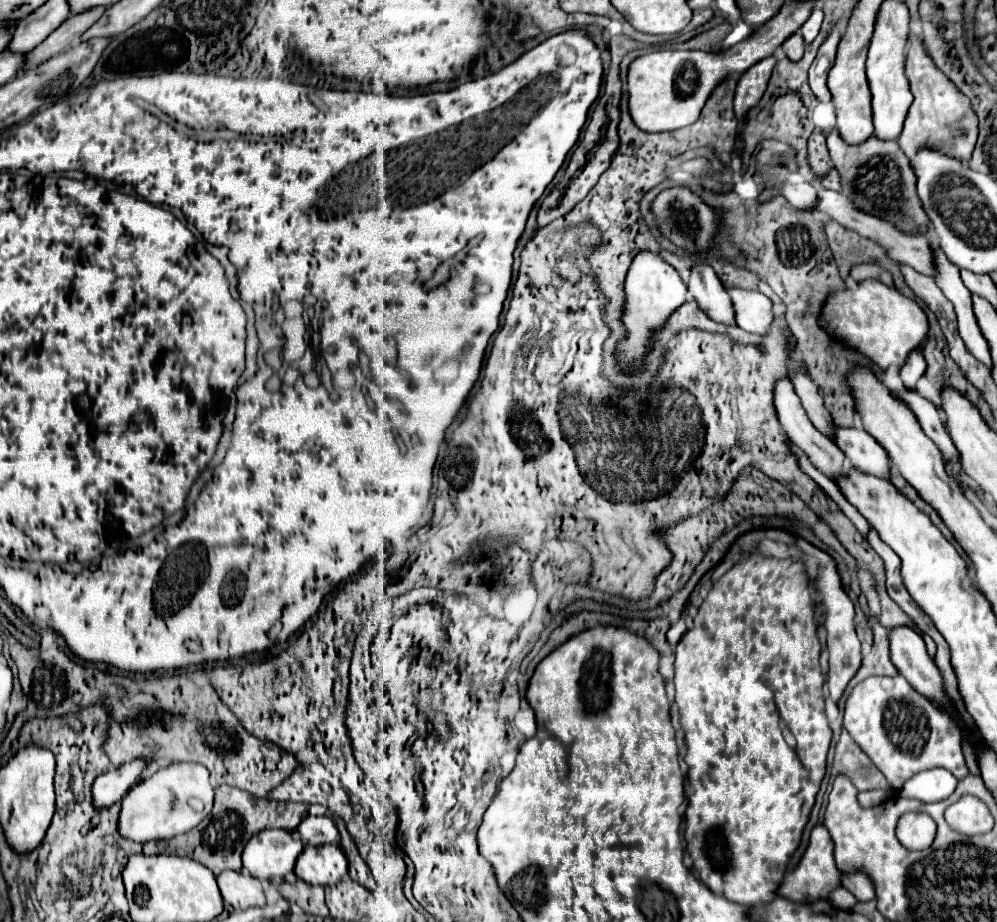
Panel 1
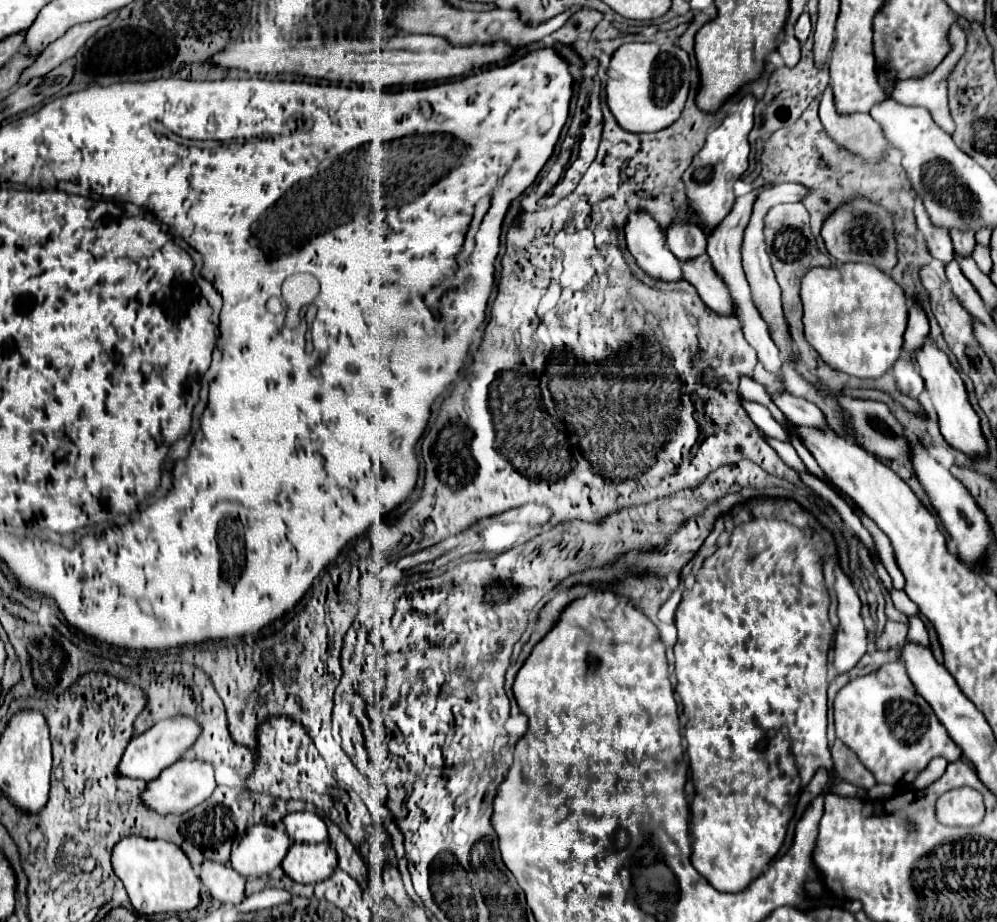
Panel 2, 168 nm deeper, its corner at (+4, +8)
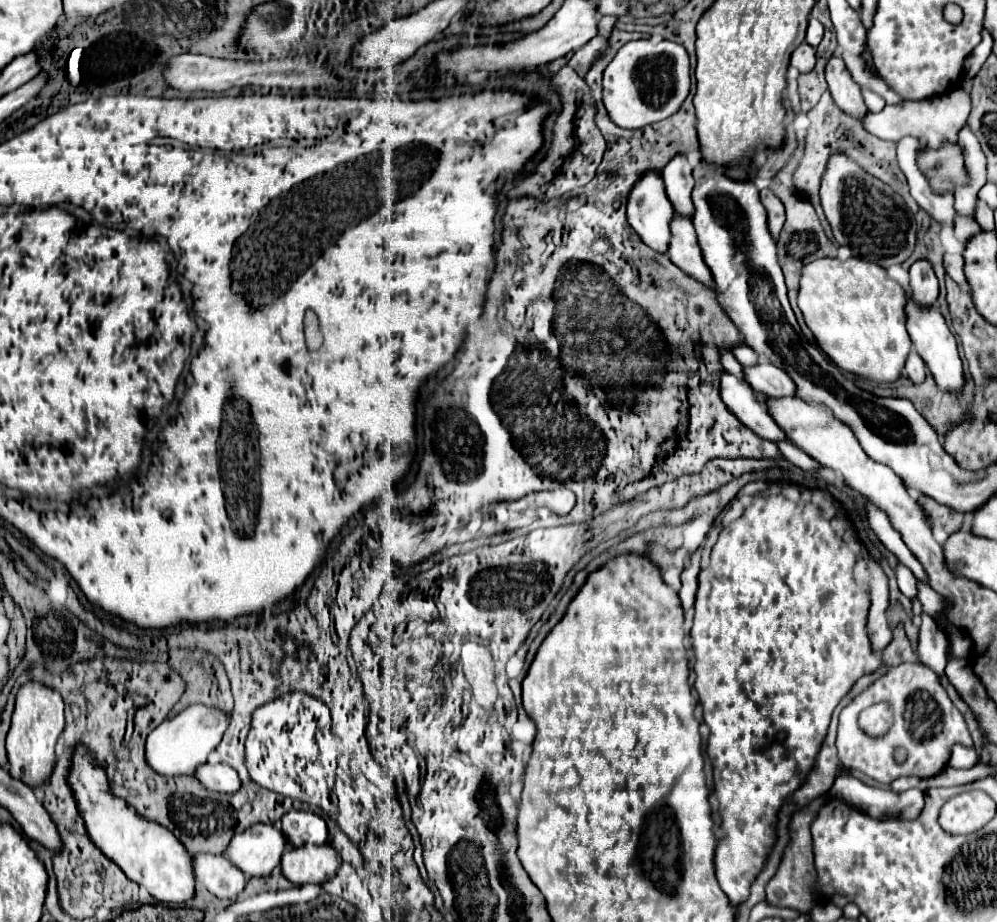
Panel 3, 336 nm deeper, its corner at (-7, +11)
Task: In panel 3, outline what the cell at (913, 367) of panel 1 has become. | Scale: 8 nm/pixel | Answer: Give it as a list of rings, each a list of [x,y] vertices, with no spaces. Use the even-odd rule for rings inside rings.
[[[918,259],[910,267],[910,289],[912,297],[920,305],[932,305],[938,297],[938,279],[936,273],[926,259]]]

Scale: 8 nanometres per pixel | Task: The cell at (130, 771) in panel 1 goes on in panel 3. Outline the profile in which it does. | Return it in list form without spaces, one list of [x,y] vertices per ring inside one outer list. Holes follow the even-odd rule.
[[[190,705],[182,713],[158,725],[146,743],[146,761],[160,775],[192,775],[198,765],[204,765],[208,755],[220,745],[228,719],[220,709],[206,705]]]

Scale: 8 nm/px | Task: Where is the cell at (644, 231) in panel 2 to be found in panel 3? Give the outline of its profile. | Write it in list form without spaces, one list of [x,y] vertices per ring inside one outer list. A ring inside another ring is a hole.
[[[646,171],[630,189],[628,193],[628,223],[632,229],[640,235],[640,239],[652,247],[654,251],[668,251],[670,243],[670,221],[674,217],[674,207],[670,205],[670,199],[666,197],[666,189],[662,185],[658,171]]]

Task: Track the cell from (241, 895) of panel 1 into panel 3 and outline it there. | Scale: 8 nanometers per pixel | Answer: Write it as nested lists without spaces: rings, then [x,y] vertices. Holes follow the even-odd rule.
[[[198,853],[198,857],[192,857],[192,867],[196,881],[220,899],[236,899],[246,887],[246,875],[234,869],[224,855]]]

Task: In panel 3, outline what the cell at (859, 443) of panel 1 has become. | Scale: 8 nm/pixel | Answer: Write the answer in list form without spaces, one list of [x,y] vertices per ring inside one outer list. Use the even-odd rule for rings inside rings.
[[[770,363],[742,365],[742,373],[754,391],[760,391],[768,397],[792,397],[792,395],[796,395],[796,385],[786,375],[786,371],[782,371]]]

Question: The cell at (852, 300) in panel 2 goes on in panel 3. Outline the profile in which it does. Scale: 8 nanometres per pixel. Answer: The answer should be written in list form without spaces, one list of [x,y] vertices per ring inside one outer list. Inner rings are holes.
[[[826,257],[826,259],[816,259],[814,263],[808,263],[808,265],[802,269],[800,289],[798,289],[798,307],[800,307],[802,315],[804,315],[806,325],[808,325],[810,331],[814,333],[818,347],[820,347],[840,369],[850,371],[850,373],[856,373],[856,375],[860,375],[860,377],[866,377],[866,379],[870,379],[870,381],[876,381],[876,383],[894,383],[894,381],[898,381],[898,377],[900,377],[900,371],[902,371],[902,367],[904,367],[904,363],[906,363],[906,359],[908,359],[910,347],[912,347],[910,335],[908,335],[908,331],[906,331],[904,305],[906,305],[906,293],[904,293],[904,289],[902,289],[894,279],[888,277],[888,273],[886,273],[884,267],[874,265],[874,263],[870,263],[870,261],[862,261],[862,259],[856,259],[856,257],[850,257],[850,259],[846,259],[846,261]]]

